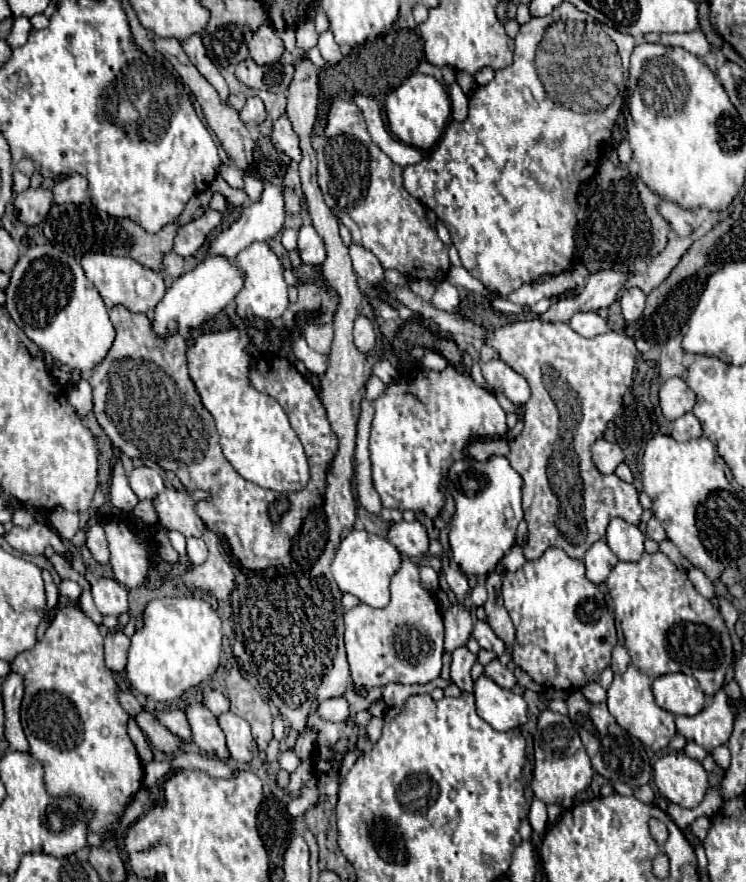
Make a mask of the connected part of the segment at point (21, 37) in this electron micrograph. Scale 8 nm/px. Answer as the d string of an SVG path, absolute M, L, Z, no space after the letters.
M16 18L14 20L14 26L12 26L12 32L8 34L6 38L6 44L10 48L18 48L18 46L24 46L26 40L28 40L28 32L32 30L30 22L26 18Z

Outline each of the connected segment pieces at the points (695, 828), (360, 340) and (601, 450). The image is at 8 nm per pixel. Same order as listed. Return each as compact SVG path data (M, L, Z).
M708 816L698 818L690 828L692 828L692 832L694 832L700 840L704 840L704 838L706 838L706 832L710 830L710 818L708 818Z
M360 314L356 318L356 326L354 326L354 344L360 352L370 354L374 352L376 346L376 334L374 334L374 324L370 318L366 318L364 314Z
M598 438L592 444L592 462L602 474L612 474L620 462L624 462L624 454L618 444L610 444L604 438Z

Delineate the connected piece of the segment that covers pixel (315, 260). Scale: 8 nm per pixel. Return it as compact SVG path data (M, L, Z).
M310 222L304 224L298 232L298 250L300 250L300 256L306 264L318 266L326 260L324 240L318 236L318 232L314 230L314 226Z

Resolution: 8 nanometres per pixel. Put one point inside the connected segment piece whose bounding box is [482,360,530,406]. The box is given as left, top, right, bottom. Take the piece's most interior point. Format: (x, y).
(502, 378)

